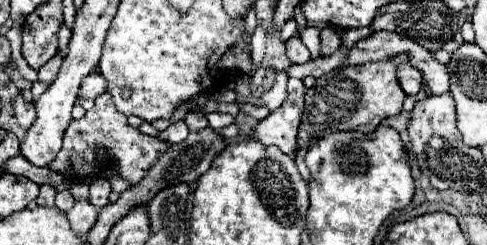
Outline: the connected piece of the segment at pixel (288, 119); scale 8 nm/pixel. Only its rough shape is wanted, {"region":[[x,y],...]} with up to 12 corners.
{"region":[[288,79],[286,101],[252,135],[294,153],[304,111],[302,79]]}

